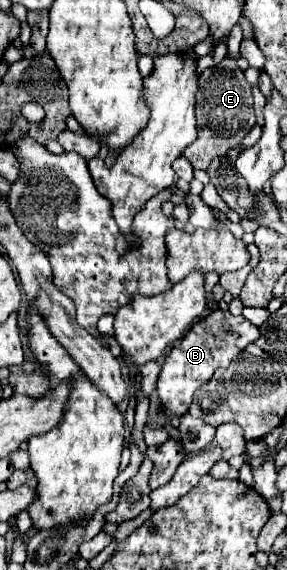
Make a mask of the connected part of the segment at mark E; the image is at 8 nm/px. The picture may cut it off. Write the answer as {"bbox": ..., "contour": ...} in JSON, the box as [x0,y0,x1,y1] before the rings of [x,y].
{"bbox":[183,58,255,170],"contour":[[[225,58],[217,66],[211,66],[199,76],[199,92],[197,92],[197,130],[199,138],[187,146],[183,156],[191,162],[195,170],[207,170],[213,158],[221,158],[227,150],[239,146],[241,138],[255,126],[253,114],[253,96],[251,84],[245,80],[237,62]]]}

